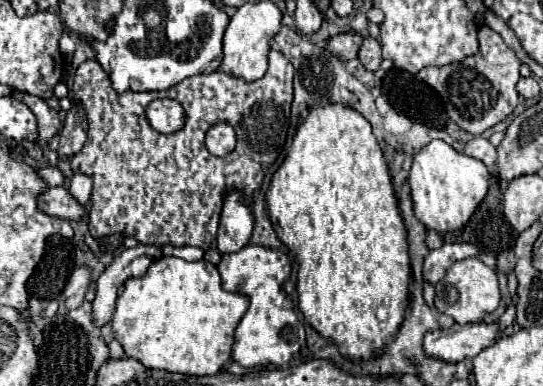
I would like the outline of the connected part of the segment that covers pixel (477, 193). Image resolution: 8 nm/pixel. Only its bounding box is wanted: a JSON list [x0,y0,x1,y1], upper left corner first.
[408,141,490,233]

